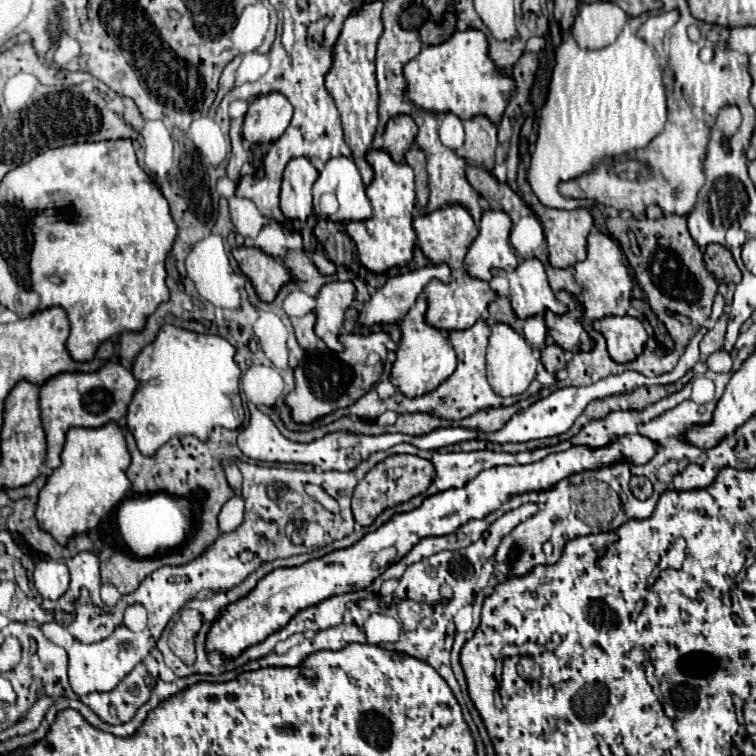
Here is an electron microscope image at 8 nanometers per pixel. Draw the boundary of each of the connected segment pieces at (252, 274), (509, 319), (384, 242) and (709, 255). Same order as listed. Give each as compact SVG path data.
M238 246L232 250L240 270L254 284L254 290L262 302L272 302L286 282L290 282L290 272L284 268L280 258L264 254L260 248Z
M494 298L488 306L490 318L488 324L496 324L496 322L504 322L508 326L512 326L518 334L522 334L522 320L518 320L518 316L514 316L514 310L510 308L510 300L508 298Z
M370 150L368 162L374 168L374 180L366 188L366 196L374 208L370 220L348 222L346 232L356 244L358 258L362 266L370 272L386 272L394 266L406 266L412 260L412 248L416 242L416 234L412 228L412 210L415 208L415 176L406 162L396 164L388 152Z
M708 244L706 252L704 252L704 264L706 264L706 270L710 274L714 274L714 278L718 282L738 284L742 280L742 274L738 270L730 250L724 248L722 244Z

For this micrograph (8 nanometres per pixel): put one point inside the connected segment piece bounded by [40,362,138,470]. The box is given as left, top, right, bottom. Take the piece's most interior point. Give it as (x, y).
(71, 399)

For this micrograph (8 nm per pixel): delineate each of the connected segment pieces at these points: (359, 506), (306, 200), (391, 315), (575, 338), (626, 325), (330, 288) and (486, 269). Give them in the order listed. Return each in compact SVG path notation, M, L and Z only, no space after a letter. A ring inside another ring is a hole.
M398 454L382 460L376 464L356 486L354 496L352 496L352 512L354 520L360 526L370 526L378 514L382 514L386 508L392 508L396 504L402 504L418 494L422 494L434 478L434 466L418 456L408 456L408 454Z
M294 158L288 162L280 194L280 208L288 220L300 220L304 224L306 218L312 214L312 186L316 180L318 180L318 170L312 166L308 158Z
M428 264L408 274L390 278L384 288L378 290L364 304L358 322L364 326L400 322L406 312L416 304L418 294L432 278L438 278L440 282L450 282L450 268L446 264Z
M572 304L570 310L562 316L554 316L552 312L546 312L546 328L548 334L554 338L554 342L568 350L568 352L588 352L592 350L592 340L586 334L586 330L580 324L582 320L582 306Z
M608 316L596 320L594 330L606 338L610 358L620 364L636 360L648 338L642 322L632 316Z
M330 282L322 286L320 294L316 296L314 332L334 352L344 350L338 342L338 334L344 324L344 312L354 302L355 293L356 288L352 282Z
M486 210L482 214L478 238L472 242L464 266L472 278L492 280L492 270L514 270L518 266L516 250L510 244L512 222L502 210Z

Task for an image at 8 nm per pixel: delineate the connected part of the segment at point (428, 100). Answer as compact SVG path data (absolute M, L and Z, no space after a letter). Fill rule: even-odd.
M480 30L454 32L446 42L436 46L424 46L422 52L410 60L404 68L408 82L406 98L428 112L452 112L462 120L470 116L490 116L490 120L500 120L506 100L514 88L510 76L496 74L494 62L488 58L486 36Z

